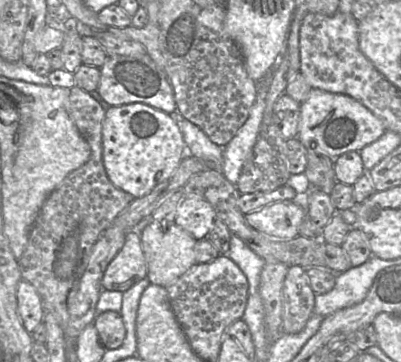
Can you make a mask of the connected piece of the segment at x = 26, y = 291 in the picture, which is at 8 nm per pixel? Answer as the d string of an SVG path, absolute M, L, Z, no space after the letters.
M24 279L18 284L16 296L22 324L29 333L32 333L44 319L41 297L36 288Z

